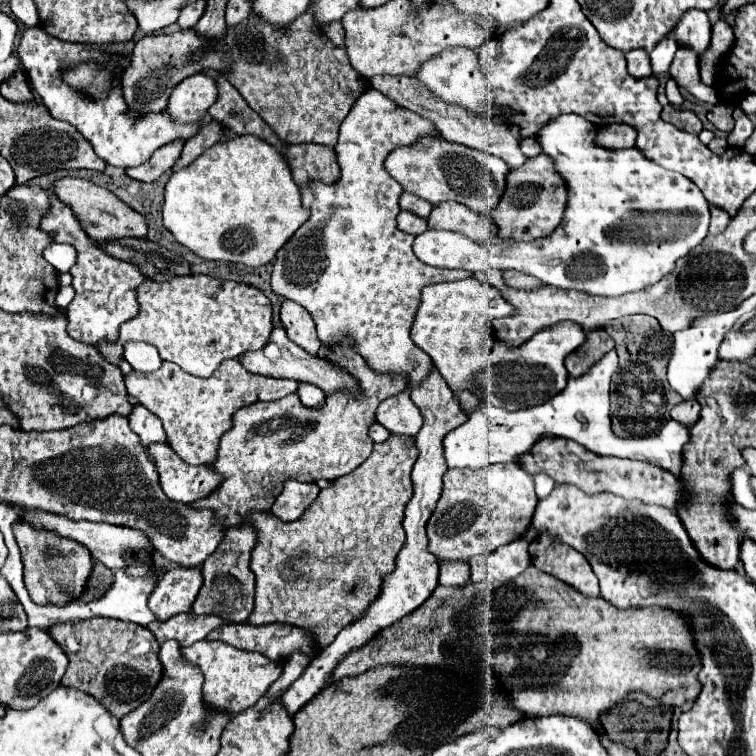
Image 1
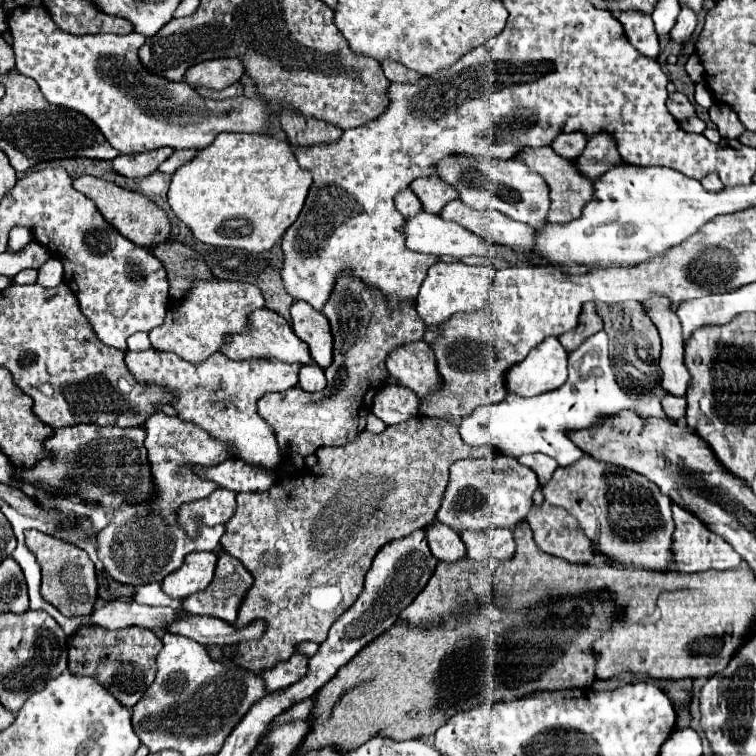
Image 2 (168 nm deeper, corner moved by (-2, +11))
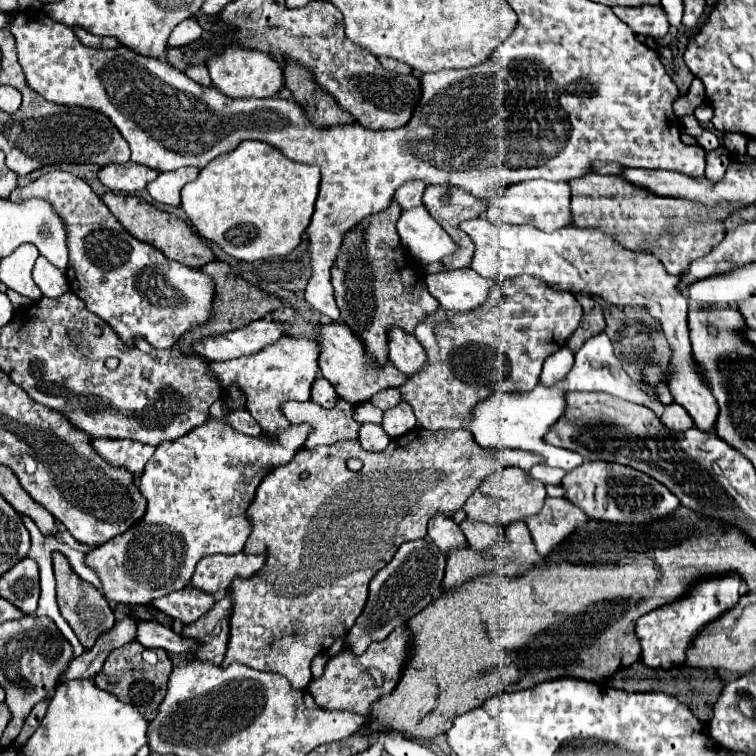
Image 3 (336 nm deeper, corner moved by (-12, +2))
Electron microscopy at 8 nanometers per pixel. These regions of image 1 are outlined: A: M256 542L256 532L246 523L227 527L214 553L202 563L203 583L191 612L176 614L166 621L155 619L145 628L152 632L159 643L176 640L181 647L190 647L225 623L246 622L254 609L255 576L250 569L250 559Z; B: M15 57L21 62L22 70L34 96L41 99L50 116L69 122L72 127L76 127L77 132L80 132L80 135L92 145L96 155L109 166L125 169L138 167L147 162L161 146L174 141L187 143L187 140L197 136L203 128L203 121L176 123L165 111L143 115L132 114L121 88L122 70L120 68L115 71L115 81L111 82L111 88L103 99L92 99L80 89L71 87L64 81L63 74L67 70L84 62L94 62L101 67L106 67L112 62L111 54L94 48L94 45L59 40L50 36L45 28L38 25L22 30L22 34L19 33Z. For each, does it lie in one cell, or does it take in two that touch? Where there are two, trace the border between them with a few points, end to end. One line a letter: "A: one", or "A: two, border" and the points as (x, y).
A: two, border (191, 612), (217, 615), (225, 622)
B: one

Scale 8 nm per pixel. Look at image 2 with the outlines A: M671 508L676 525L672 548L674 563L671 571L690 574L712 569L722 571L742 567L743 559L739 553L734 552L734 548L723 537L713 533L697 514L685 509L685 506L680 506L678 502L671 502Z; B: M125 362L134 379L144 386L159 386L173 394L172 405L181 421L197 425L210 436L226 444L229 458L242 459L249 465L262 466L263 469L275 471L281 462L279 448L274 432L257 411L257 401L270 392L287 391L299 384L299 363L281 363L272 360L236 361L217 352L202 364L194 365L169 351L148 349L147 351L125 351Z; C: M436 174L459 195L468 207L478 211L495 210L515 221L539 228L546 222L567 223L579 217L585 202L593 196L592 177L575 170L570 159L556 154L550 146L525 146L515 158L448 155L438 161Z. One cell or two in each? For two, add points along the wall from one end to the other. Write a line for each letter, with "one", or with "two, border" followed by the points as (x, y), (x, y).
A: one
B: one
C: two, border (515, 157), (535, 171), (547, 185), (549, 198), (546, 214), (547, 221)

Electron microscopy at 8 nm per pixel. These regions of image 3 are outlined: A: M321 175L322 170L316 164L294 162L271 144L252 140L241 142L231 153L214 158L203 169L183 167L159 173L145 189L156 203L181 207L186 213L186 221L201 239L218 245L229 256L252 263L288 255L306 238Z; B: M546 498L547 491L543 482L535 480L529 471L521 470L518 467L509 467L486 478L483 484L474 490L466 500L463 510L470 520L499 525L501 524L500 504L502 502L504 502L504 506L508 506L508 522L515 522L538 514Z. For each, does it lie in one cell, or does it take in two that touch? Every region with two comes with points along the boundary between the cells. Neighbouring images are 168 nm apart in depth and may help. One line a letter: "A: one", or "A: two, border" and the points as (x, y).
A: two, border (200, 169), (195, 178), (180, 191), (181, 206)
B: one

